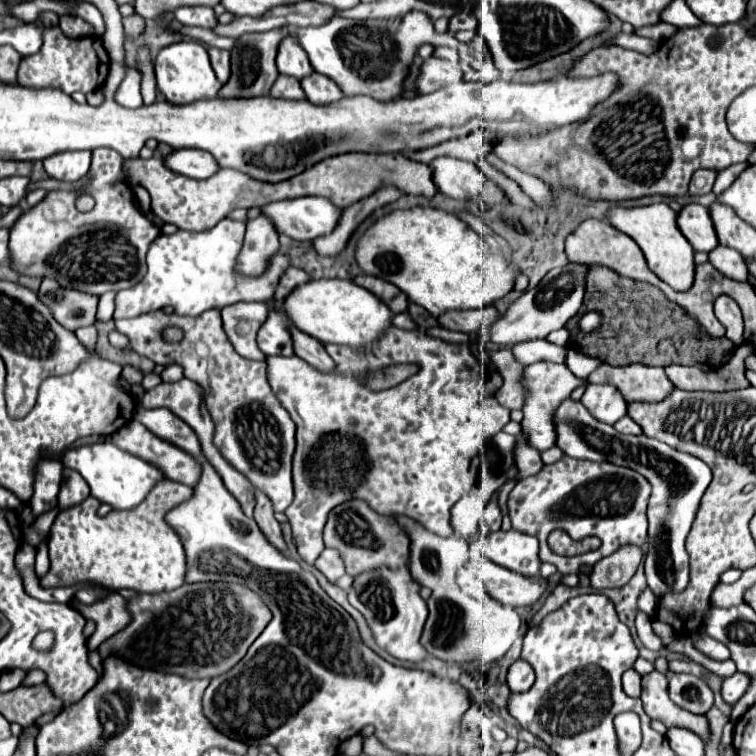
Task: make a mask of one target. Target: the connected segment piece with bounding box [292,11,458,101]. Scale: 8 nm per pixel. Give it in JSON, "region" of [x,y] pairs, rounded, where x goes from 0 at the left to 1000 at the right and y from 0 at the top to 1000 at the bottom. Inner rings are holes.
{"region":[[[540,15],[529,25],[471,28],[442,22],[431,33],[397,36],[386,44],[392,44],[397,60],[407,70],[415,94],[437,102],[455,128],[487,126],[497,134],[516,134],[532,126],[532,110],[558,60],[595,61],[606,56],[594,41],[579,44],[571,25],[558,15]]]}

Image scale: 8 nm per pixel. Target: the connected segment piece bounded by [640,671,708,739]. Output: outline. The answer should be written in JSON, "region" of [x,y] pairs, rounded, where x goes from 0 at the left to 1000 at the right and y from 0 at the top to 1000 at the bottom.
{"region":[[[873,888],[849,893],[852,940],[860,951],[876,954],[881,962],[910,962],[929,978],[937,978],[937,954],[931,946],[910,946],[902,935],[894,935],[884,922],[884,896]]]}

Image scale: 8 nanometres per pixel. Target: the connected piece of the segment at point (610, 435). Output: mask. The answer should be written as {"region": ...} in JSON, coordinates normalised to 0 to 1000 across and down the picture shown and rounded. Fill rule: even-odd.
{"region":[[[746,528],[735,541],[733,567],[735,591],[741,591],[746,602],[825,615],[860,636],[862,655],[857,665],[857,729],[852,739],[857,776],[868,790],[905,782],[910,771],[910,734],[905,726],[905,713],[915,697],[926,660],[942,636],[942,623],[937,615],[918,602],[899,599],[868,581],[857,581],[854,575],[820,575],[810,562],[786,554],[767,530],[757,528]]]}

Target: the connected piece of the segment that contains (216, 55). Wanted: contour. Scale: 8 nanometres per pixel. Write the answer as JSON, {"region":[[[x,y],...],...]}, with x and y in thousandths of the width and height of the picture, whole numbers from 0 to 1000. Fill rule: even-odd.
{"region":[[[275,65],[278,81],[280,81],[280,91],[288,102],[291,110],[299,110],[304,102],[304,70],[294,67],[294,65]]]}

